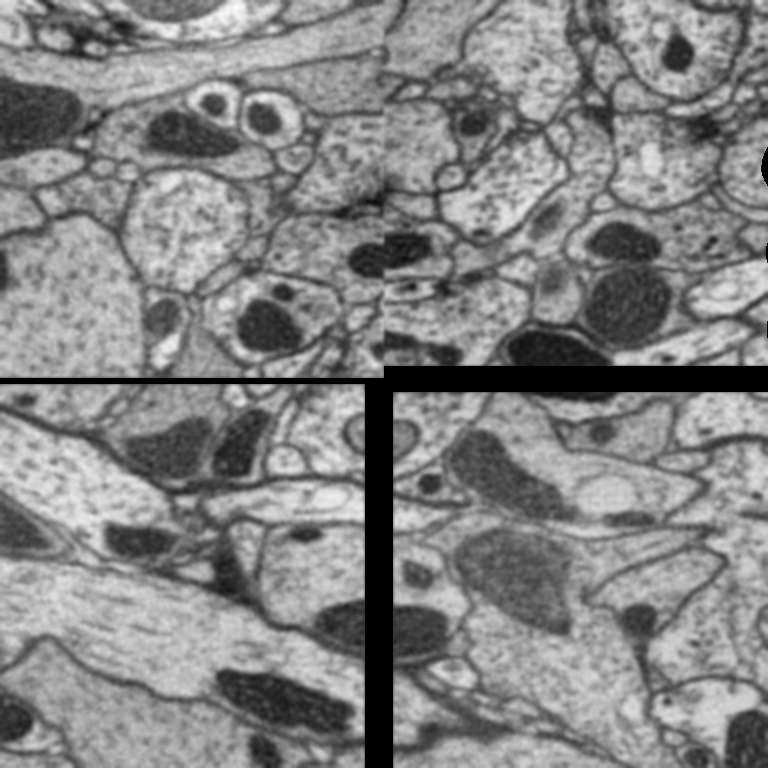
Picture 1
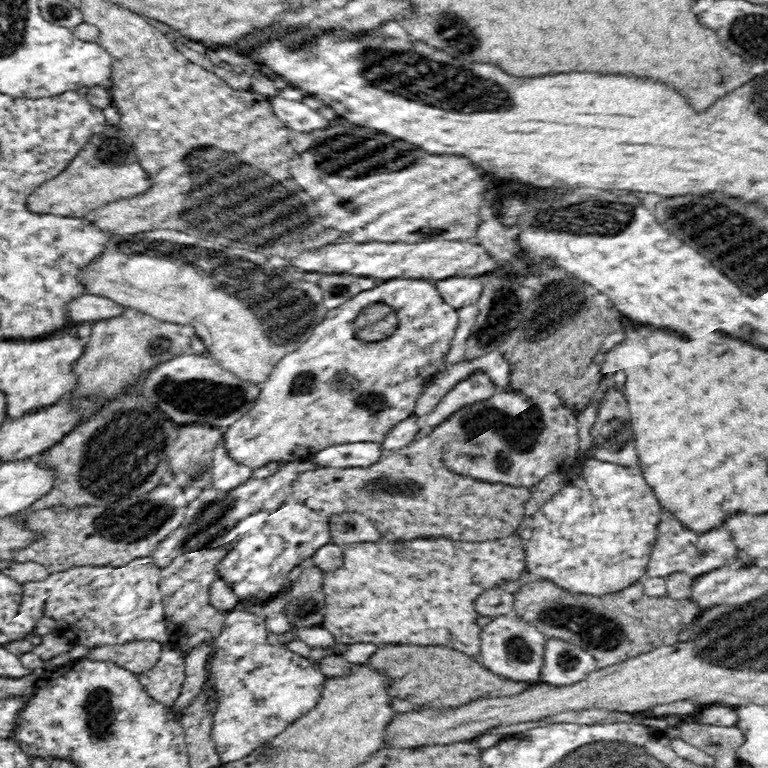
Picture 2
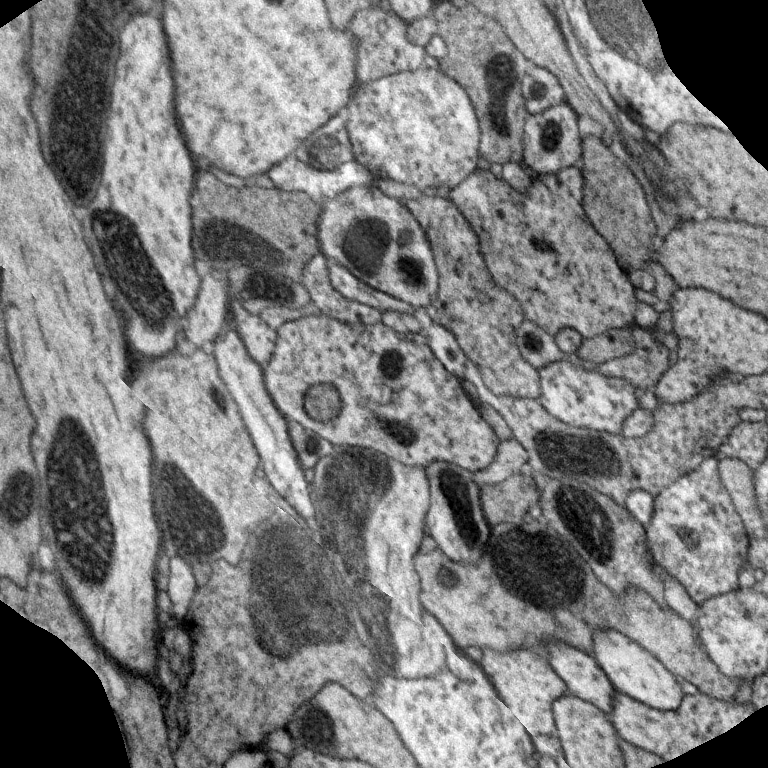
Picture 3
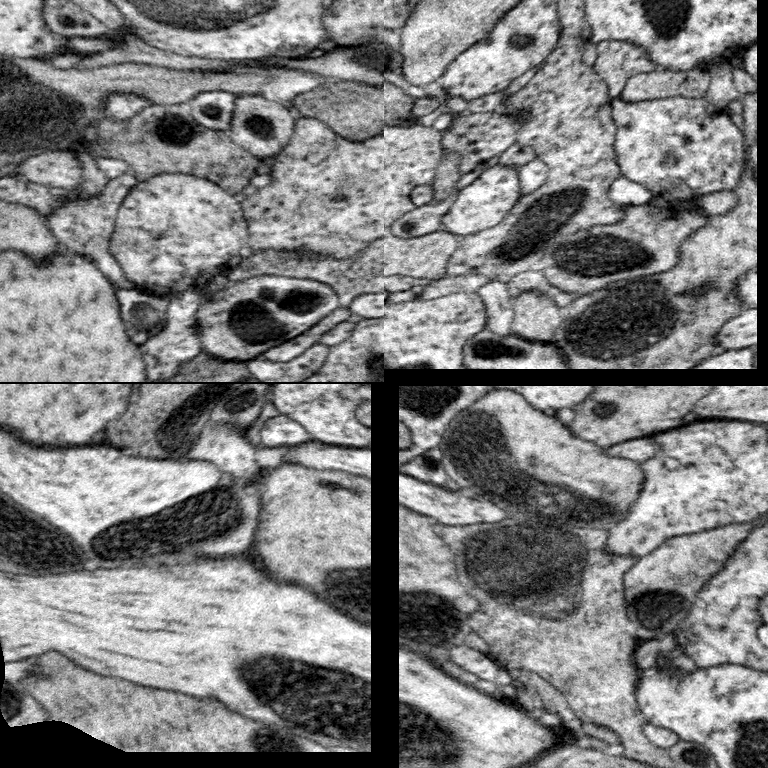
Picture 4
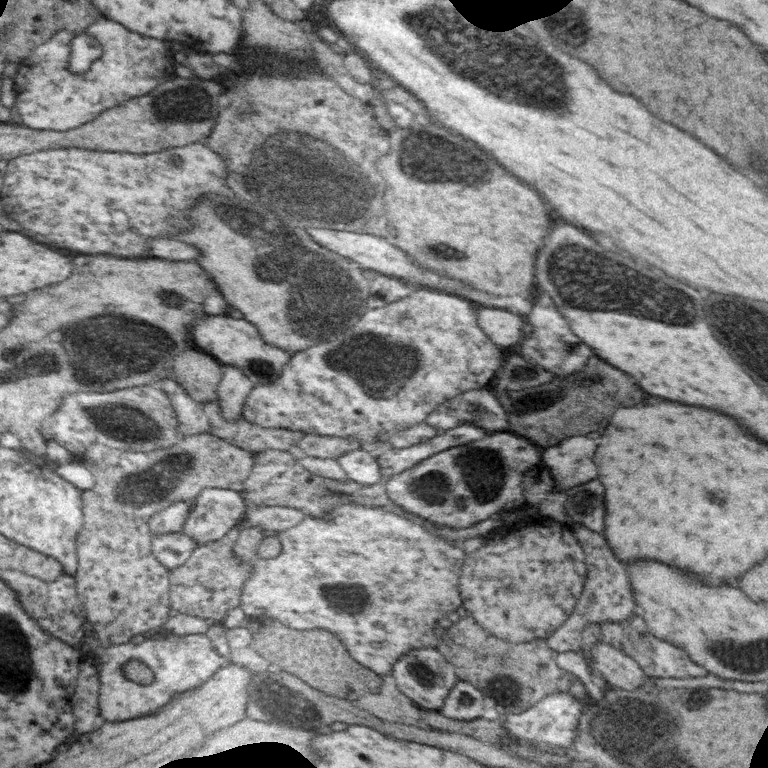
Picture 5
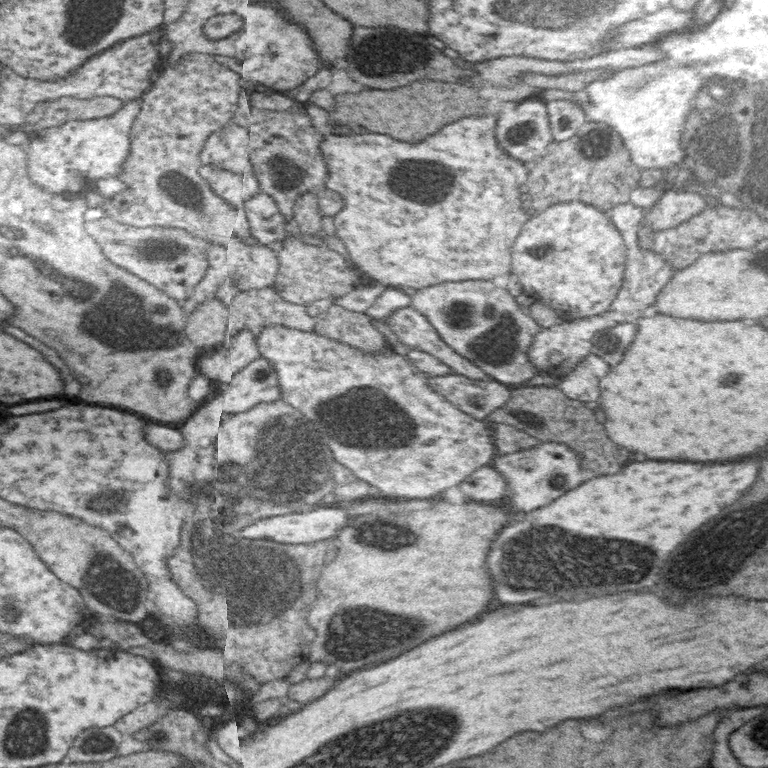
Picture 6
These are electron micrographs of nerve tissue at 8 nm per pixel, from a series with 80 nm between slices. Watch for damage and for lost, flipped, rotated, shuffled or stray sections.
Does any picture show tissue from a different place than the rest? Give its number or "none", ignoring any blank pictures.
none

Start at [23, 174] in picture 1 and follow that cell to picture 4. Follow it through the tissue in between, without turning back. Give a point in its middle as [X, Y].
[60, 170]

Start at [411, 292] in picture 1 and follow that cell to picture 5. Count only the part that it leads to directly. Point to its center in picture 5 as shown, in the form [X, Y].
[361, 466]

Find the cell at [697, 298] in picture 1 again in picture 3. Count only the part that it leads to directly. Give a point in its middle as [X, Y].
[632, 671]

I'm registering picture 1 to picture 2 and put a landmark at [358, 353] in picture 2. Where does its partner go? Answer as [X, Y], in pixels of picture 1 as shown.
[407, 415]

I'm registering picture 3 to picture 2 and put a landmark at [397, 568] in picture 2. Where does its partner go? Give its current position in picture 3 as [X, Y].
[543, 281]

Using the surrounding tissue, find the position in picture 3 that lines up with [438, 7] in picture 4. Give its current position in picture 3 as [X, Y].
[747, 247]

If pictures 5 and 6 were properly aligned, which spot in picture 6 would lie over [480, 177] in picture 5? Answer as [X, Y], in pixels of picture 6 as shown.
[412, 624]

